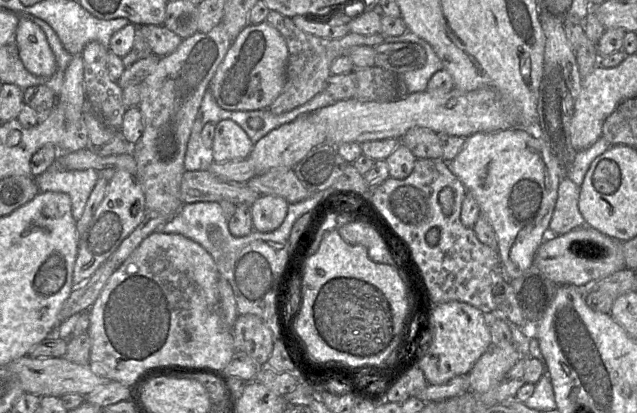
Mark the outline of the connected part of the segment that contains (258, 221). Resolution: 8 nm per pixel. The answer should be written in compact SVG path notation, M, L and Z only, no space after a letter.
M260 195L251 205L251 218L254 231L268 233L283 223L289 203L279 196Z

